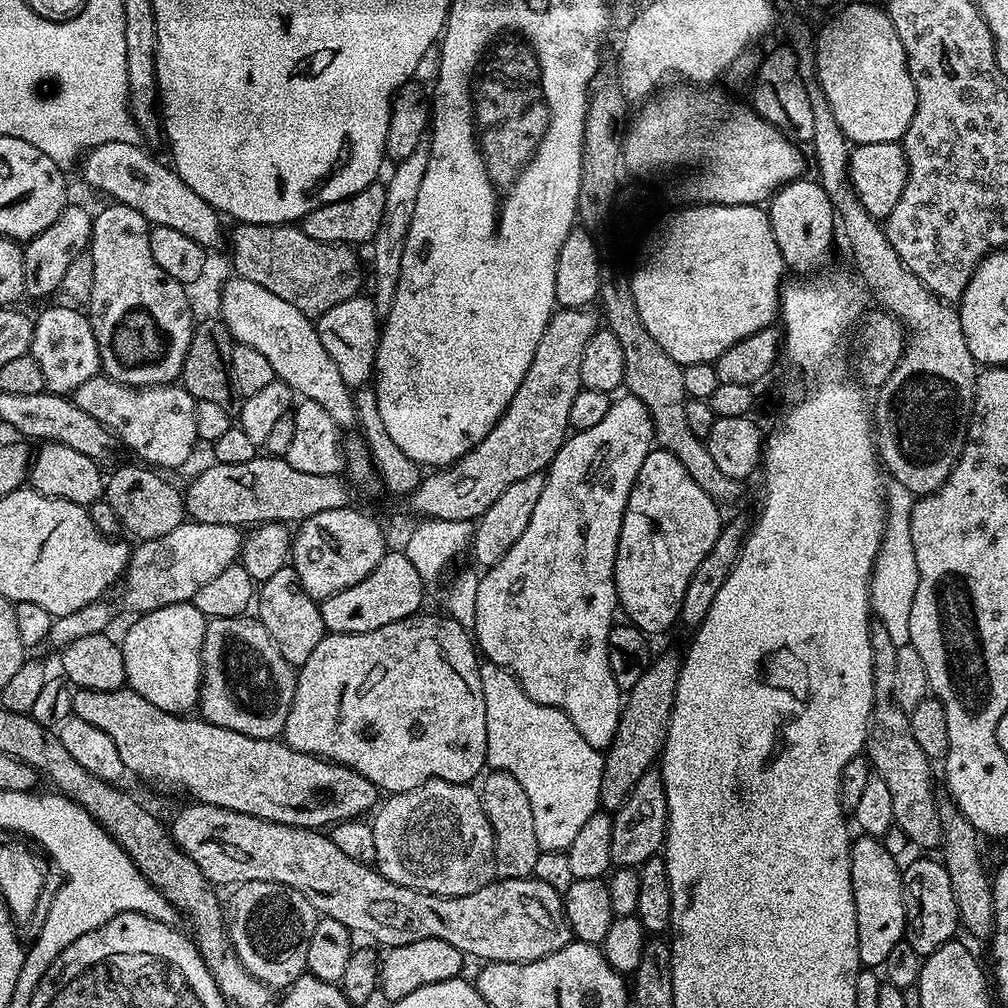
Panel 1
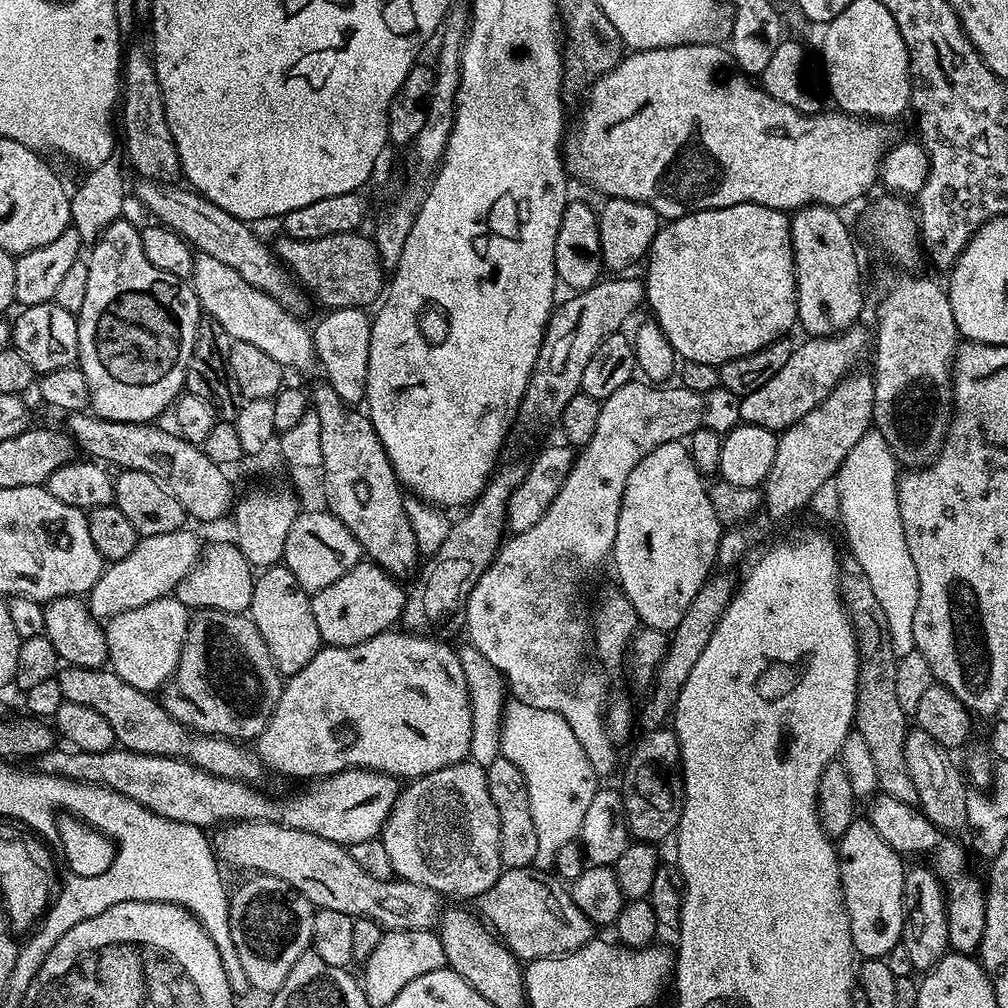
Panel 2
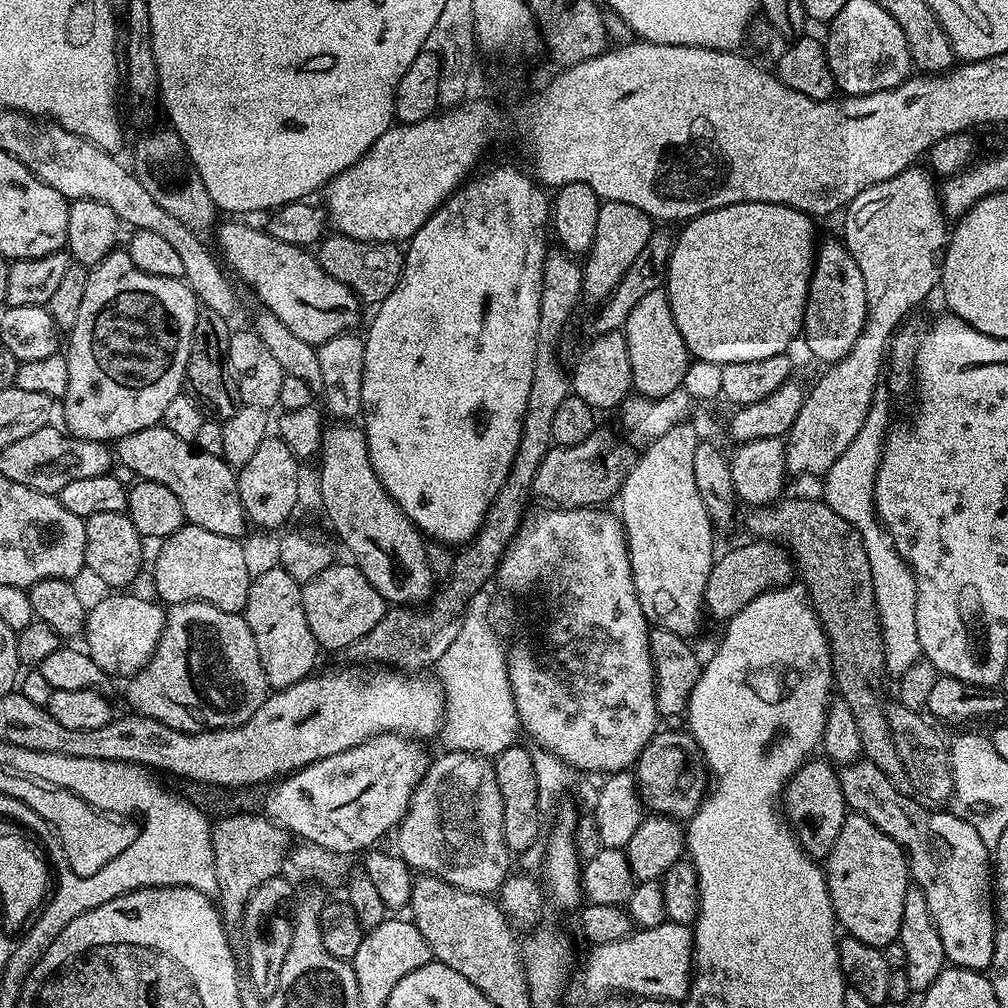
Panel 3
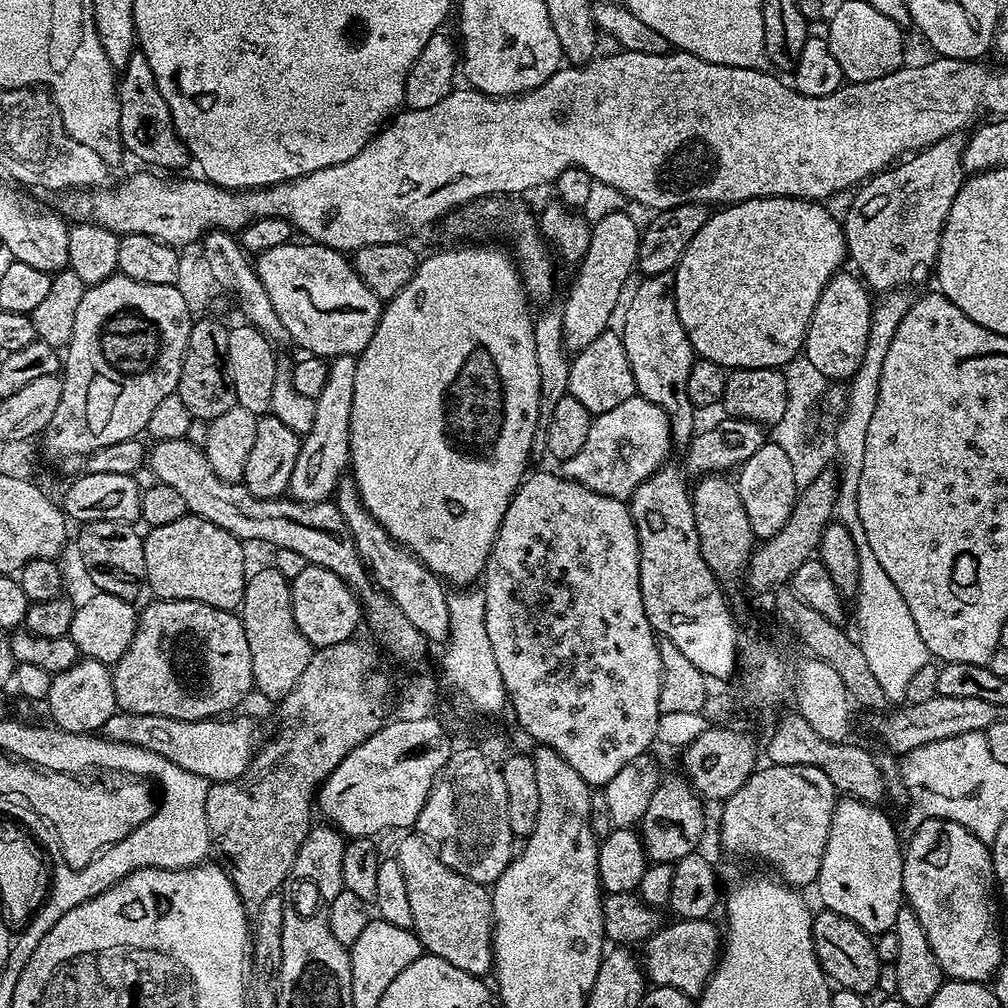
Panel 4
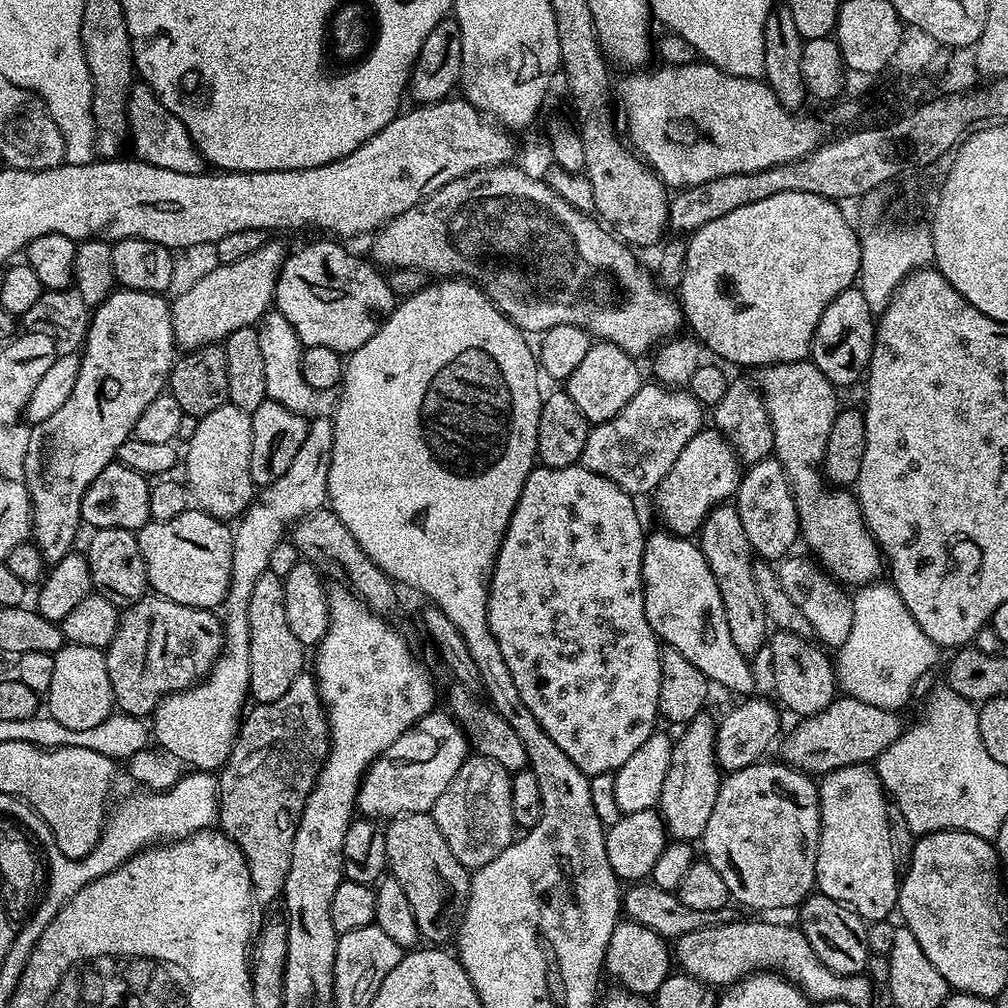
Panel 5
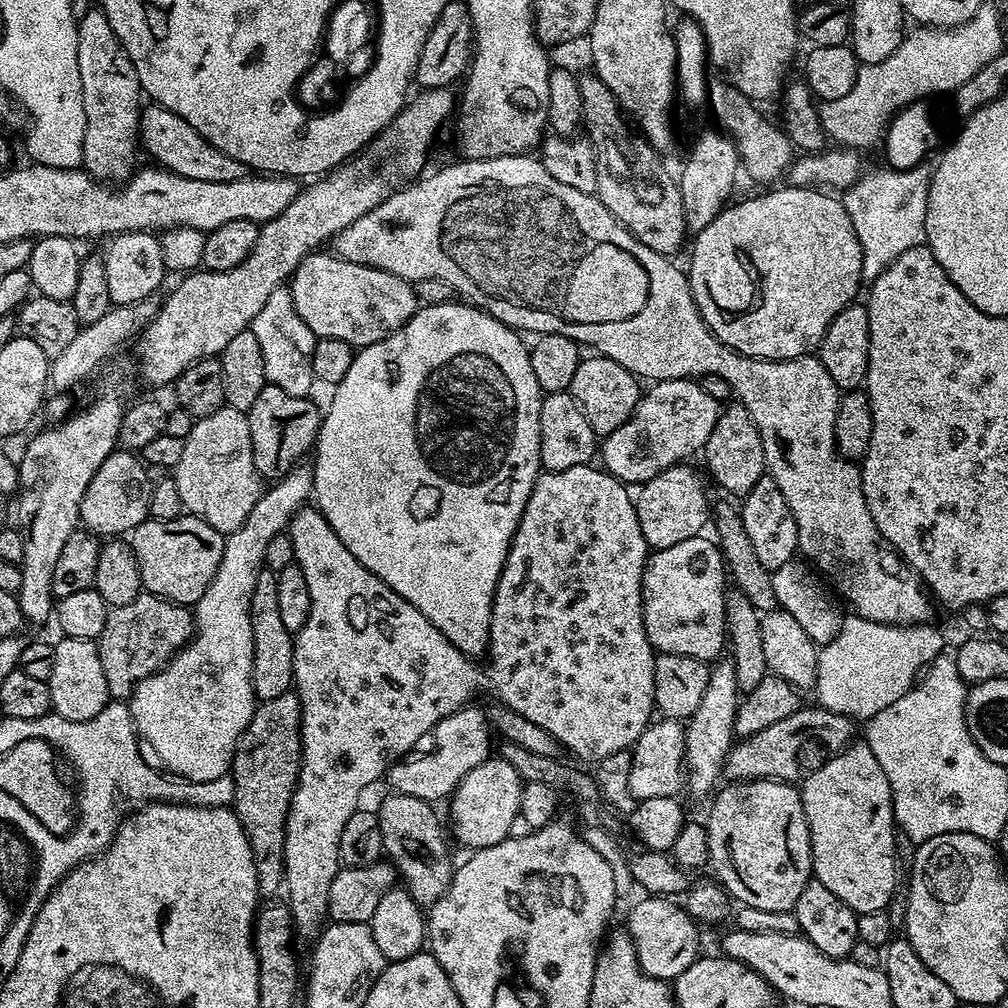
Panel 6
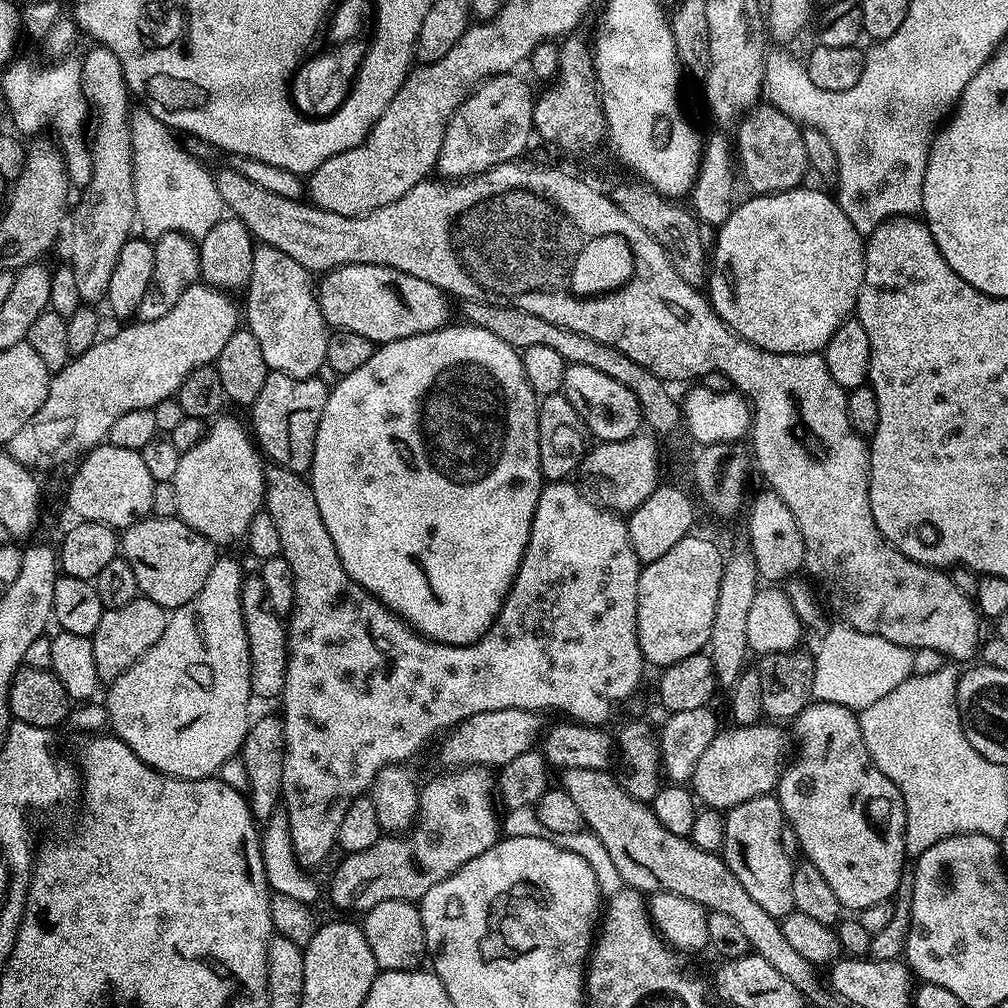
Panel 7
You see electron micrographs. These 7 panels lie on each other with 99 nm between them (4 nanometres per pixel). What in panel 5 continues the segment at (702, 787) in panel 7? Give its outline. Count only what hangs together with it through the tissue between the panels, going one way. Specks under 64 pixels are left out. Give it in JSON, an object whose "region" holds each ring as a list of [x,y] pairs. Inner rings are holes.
{"region":[[[847,694],[837,695],[836,699],[833,700],[826,710],[822,710],[813,716],[803,717],[789,730],[788,737],[786,737],[786,732],[786,735],[778,744],[778,749],[780,748],[779,759],[783,763],[790,764],[793,768],[798,768],[801,772],[809,774],[832,772],[835,768],[845,768],[851,764],[871,765],[904,732],[906,720],[903,720],[900,715],[899,711],[891,708],[870,706],[866,702],[862,702],[858,698]]]}

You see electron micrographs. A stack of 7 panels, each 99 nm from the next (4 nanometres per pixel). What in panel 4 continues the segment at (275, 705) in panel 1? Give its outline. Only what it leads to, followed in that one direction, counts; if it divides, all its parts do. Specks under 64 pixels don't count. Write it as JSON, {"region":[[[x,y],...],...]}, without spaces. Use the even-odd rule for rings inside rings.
{"region":[[[159,598],[151,601],[138,612],[136,622],[136,633],[122,658],[112,668],[112,681],[114,682],[114,698],[116,707],[121,712],[130,714],[162,714],[166,718],[178,718],[179,720],[211,720],[223,717],[225,714],[232,714],[236,708],[248,696],[248,691],[253,691],[252,675],[254,666],[250,666],[250,645],[246,643],[246,630],[242,626],[239,615],[227,608],[215,608],[206,602],[194,602],[193,600],[162,600]]]}

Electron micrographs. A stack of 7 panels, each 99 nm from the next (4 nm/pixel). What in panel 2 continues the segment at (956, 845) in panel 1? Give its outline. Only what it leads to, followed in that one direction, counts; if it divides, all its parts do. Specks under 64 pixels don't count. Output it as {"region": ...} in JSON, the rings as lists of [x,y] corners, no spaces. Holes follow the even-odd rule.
{"region":[[[913,727],[906,738],[904,757],[906,768],[910,770],[910,779],[914,781],[914,790],[918,790],[918,808],[924,817],[939,828],[941,832],[949,834],[959,833],[960,827],[968,824],[968,797],[970,789],[964,785],[964,776],[956,765],[951,751],[943,748],[926,730]]]}

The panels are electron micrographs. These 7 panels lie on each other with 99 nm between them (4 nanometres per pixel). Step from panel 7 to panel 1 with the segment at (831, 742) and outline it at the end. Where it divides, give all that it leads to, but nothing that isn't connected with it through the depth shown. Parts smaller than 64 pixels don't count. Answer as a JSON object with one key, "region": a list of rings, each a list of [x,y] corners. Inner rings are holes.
{"region":[[[857,835],[852,842],[852,889],[858,914],[858,954],[861,965],[868,970],[879,969],[886,962],[890,950],[906,936],[904,923],[904,881],[901,865],[896,865],[893,853],[875,836]]]}

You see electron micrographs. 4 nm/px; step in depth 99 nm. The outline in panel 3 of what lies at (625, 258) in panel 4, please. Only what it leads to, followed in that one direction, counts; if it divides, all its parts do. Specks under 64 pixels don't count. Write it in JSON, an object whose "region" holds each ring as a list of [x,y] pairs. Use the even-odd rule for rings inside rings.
{"region":[[[605,200],[598,210],[597,230],[594,232],[592,248],[586,253],[583,261],[584,290],[583,295],[595,302],[607,300],[608,295],[618,286],[622,274],[630,270],[634,258],[642,254],[642,246],[652,237],[654,221],[638,206],[630,206],[627,202]]]}

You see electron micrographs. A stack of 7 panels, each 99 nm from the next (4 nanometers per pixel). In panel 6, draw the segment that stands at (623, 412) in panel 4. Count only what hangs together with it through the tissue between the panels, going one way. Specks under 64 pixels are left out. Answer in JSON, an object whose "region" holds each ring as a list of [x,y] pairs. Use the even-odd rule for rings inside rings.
{"region":[[[695,379],[661,380],[641,395],[636,413],[618,430],[603,437],[598,448],[604,471],[626,486],[639,486],[671,464],[687,461],[701,451],[722,411],[721,401],[710,398]]]}

